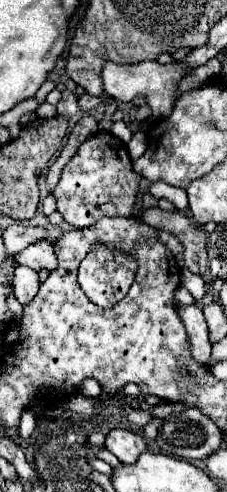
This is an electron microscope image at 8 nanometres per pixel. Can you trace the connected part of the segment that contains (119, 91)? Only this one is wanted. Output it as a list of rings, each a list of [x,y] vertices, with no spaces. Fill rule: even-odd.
[[[109,61],[103,67],[105,93],[117,101],[127,101],[127,103],[137,95],[145,95],[155,119],[165,119],[167,115],[171,115],[175,101],[179,97],[177,85],[185,75],[187,75],[187,69],[183,69],[183,65],[179,65],[177,61],[171,61],[167,65],[161,65],[157,61],[143,61],[139,65],[117,65],[117,63]],[[181,71],[183,71],[183,75],[181,75]]]

